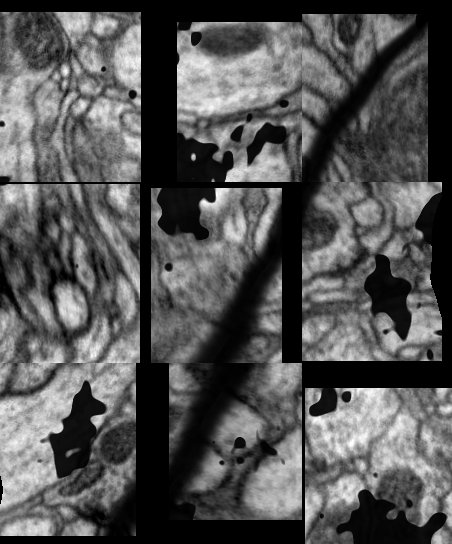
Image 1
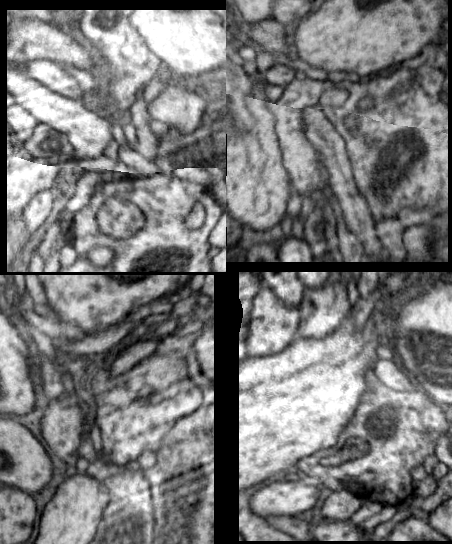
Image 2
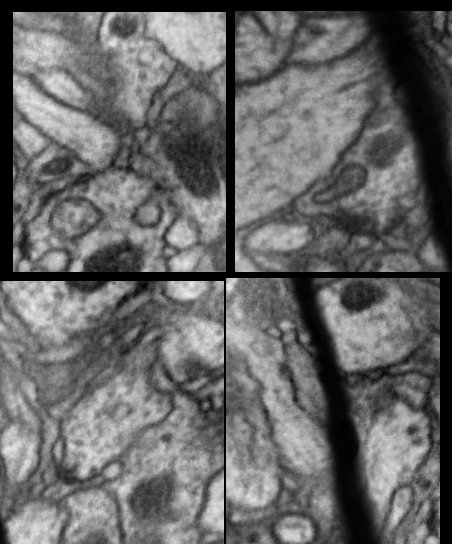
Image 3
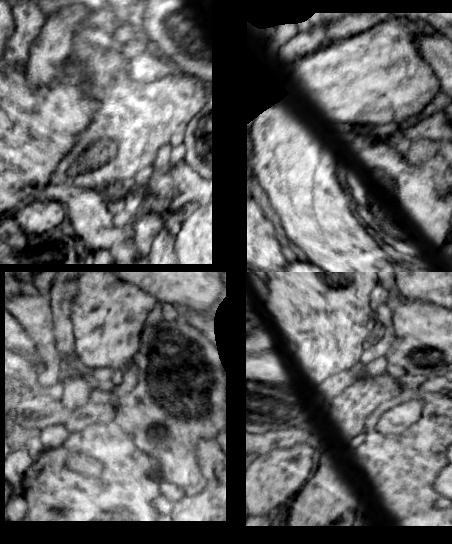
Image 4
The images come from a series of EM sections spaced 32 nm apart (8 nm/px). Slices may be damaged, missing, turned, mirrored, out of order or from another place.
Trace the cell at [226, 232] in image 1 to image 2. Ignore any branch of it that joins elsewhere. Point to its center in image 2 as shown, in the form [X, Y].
[38, 210]

